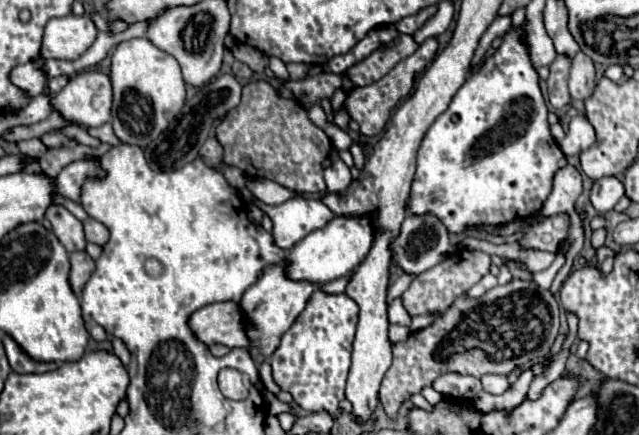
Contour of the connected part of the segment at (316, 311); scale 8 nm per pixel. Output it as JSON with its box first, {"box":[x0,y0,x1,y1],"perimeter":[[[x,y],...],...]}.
{"box":[268,287,358,419],"perimeter":[[[318,287],[312,293],[306,309],[284,333],[276,353],[268,359],[278,387],[282,391],[288,391],[304,411],[326,411],[334,419],[344,413],[340,409],[340,401],[346,399],[344,387],[350,369],[350,351],[356,333],[356,323],[358,305],[350,297],[346,297],[344,293],[322,293],[322,287]]]}

